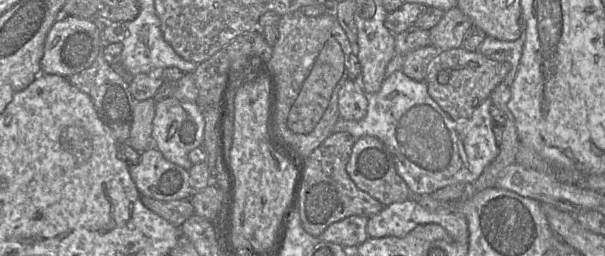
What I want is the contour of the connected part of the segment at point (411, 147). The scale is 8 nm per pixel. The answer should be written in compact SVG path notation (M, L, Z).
M396 70L385 78L379 92L368 95L366 116L359 121L339 118L334 126L335 132L348 132L355 139L373 136L381 140L395 158L396 170L405 181L412 194L432 194L434 191L453 184L471 184L495 160L499 148L492 130L496 123L490 114L493 105L491 98L485 99L467 120L453 120L431 98L425 81L415 81L402 70Z

